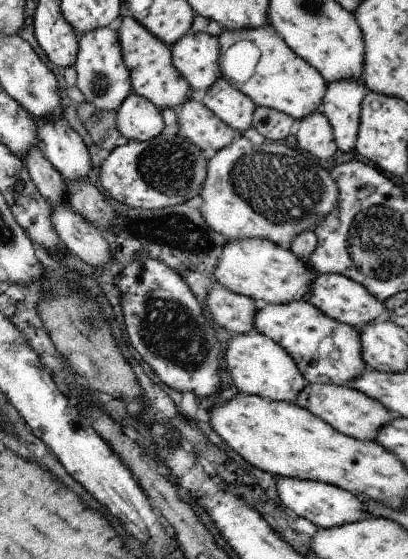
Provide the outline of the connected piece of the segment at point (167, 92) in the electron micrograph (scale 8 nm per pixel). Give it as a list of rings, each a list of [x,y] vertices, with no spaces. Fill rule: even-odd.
[[[134,17],[120,18],[116,27],[124,64],[130,70],[133,92],[152,102],[160,111],[184,104],[190,98],[192,89],[172,64],[171,46],[156,38]]]

